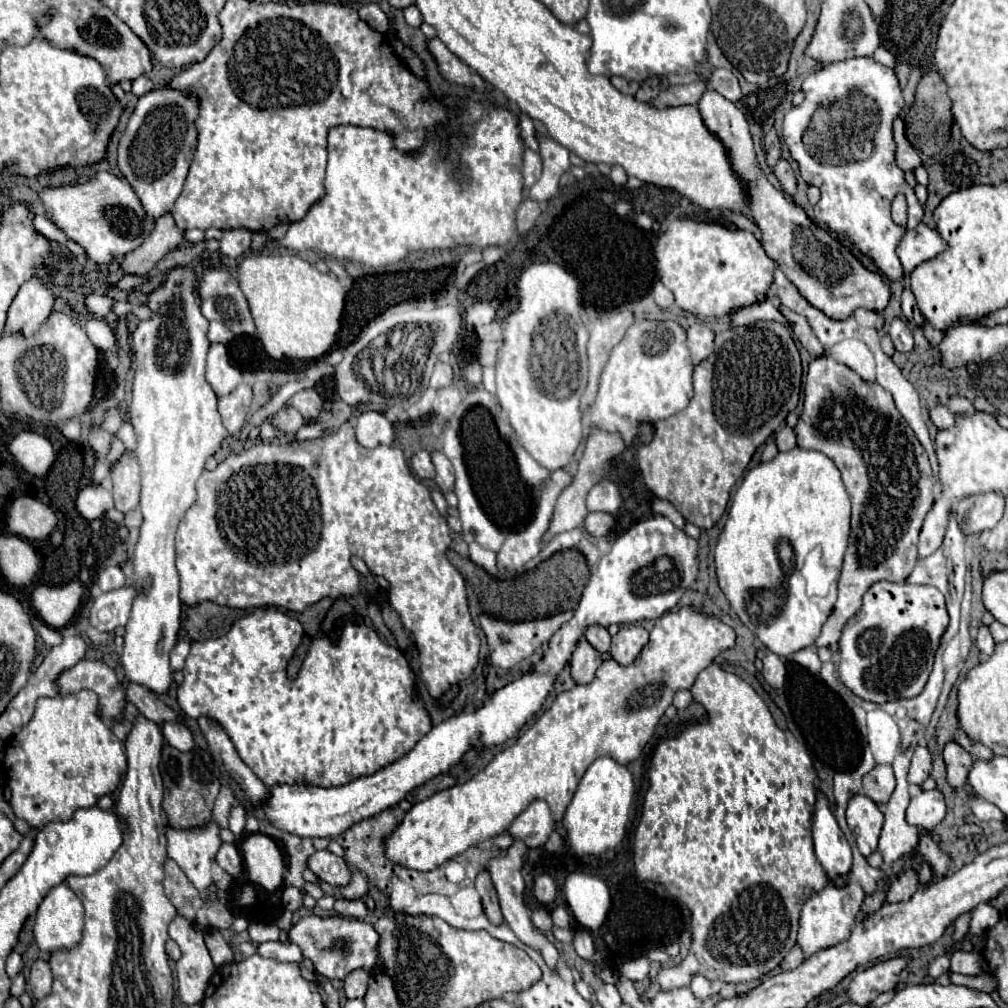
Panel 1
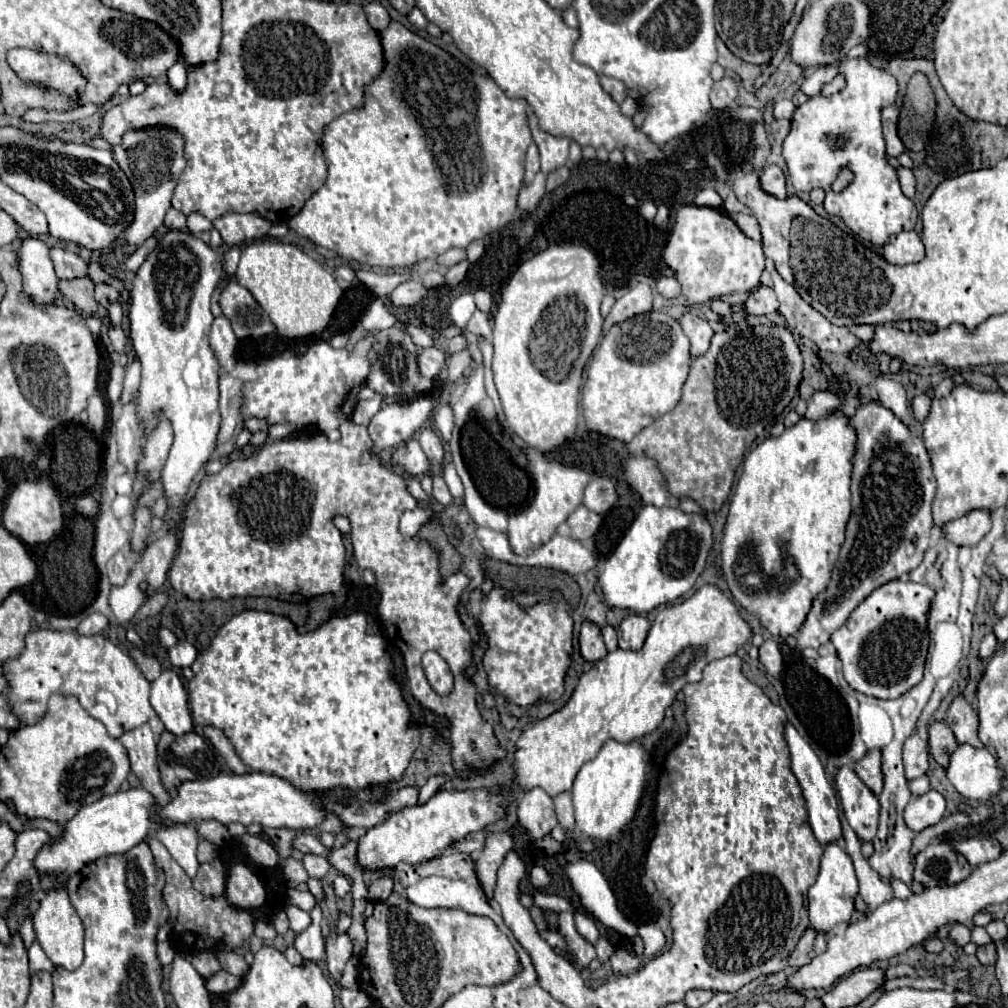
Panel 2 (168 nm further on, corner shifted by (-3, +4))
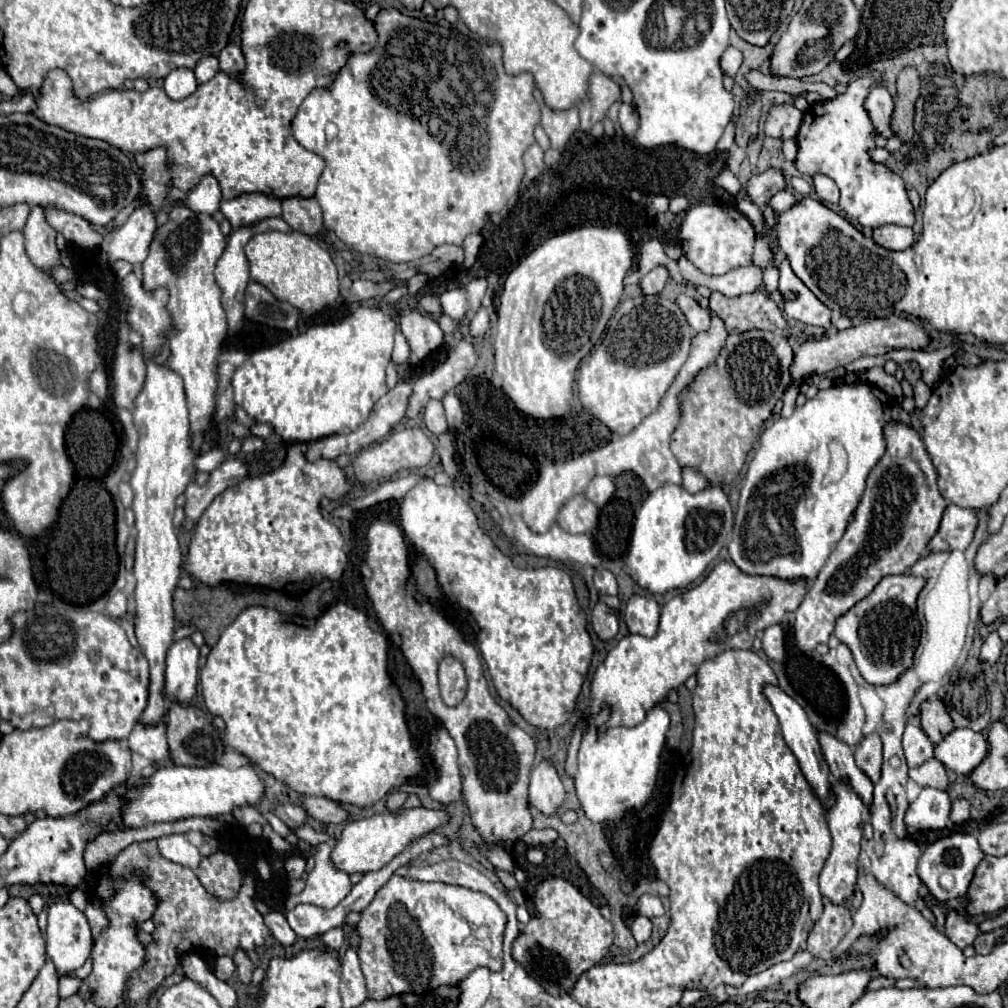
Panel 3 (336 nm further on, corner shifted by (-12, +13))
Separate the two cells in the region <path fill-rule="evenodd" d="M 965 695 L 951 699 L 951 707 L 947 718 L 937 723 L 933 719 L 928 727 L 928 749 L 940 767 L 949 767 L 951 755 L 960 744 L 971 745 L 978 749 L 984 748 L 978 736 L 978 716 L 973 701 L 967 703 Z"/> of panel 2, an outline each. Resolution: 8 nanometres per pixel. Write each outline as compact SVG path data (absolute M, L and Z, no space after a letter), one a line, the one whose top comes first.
M965 695L956 696L951 699L951 707L947 718L943 717L942 721L951 728L955 739L960 744L971 745L978 749L984 748L983 743L978 736L978 716L976 706L973 701L967 703Z
M937 718L933 719L932 724L928 727L928 749L935 762L940 767L949 767L951 755L957 751L960 743L955 739L955 734L951 731L944 721Z

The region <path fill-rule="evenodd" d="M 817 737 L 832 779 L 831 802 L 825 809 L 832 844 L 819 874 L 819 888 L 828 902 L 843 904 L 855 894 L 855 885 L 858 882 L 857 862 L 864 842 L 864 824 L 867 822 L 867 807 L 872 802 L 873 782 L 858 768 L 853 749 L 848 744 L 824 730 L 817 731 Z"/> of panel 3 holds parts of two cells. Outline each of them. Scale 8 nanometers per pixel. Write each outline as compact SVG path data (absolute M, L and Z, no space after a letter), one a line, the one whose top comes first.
M824 730L817 731L817 737L832 782L847 779L856 794L864 801L864 805L869 807L869 803L872 802L873 782L858 768L853 749Z
M839 779L830 784L831 802L825 809L832 844L828 858L819 874L819 888L822 896L833 904L843 904L855 894L858 882L857 862L862 851L864 824L867 822L867 806L847 779Z

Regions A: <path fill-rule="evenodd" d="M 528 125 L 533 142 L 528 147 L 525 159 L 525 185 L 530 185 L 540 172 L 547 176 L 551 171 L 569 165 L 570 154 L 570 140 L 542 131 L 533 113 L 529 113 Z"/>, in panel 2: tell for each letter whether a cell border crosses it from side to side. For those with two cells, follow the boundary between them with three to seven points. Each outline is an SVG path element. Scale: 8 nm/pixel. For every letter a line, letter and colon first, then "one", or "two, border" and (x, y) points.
A: two, border (533, 142), (539, 153), (540, 171)

